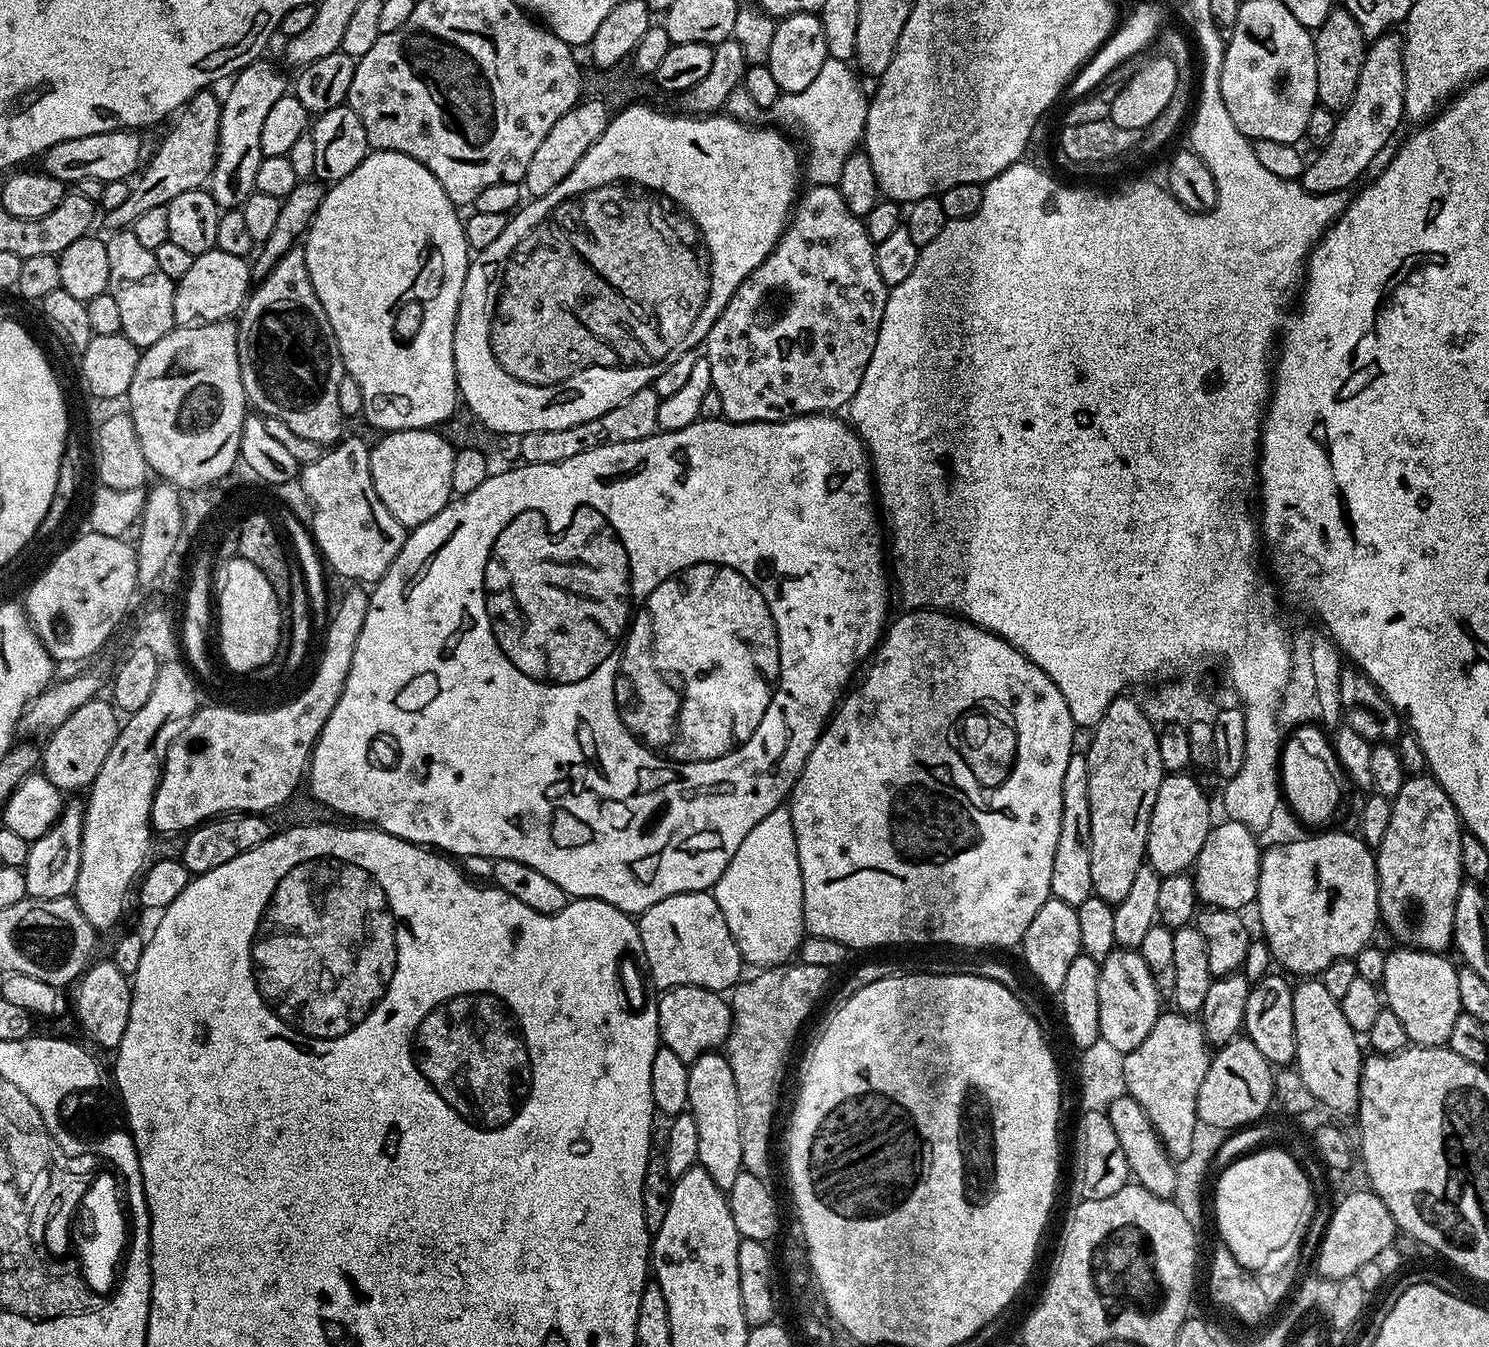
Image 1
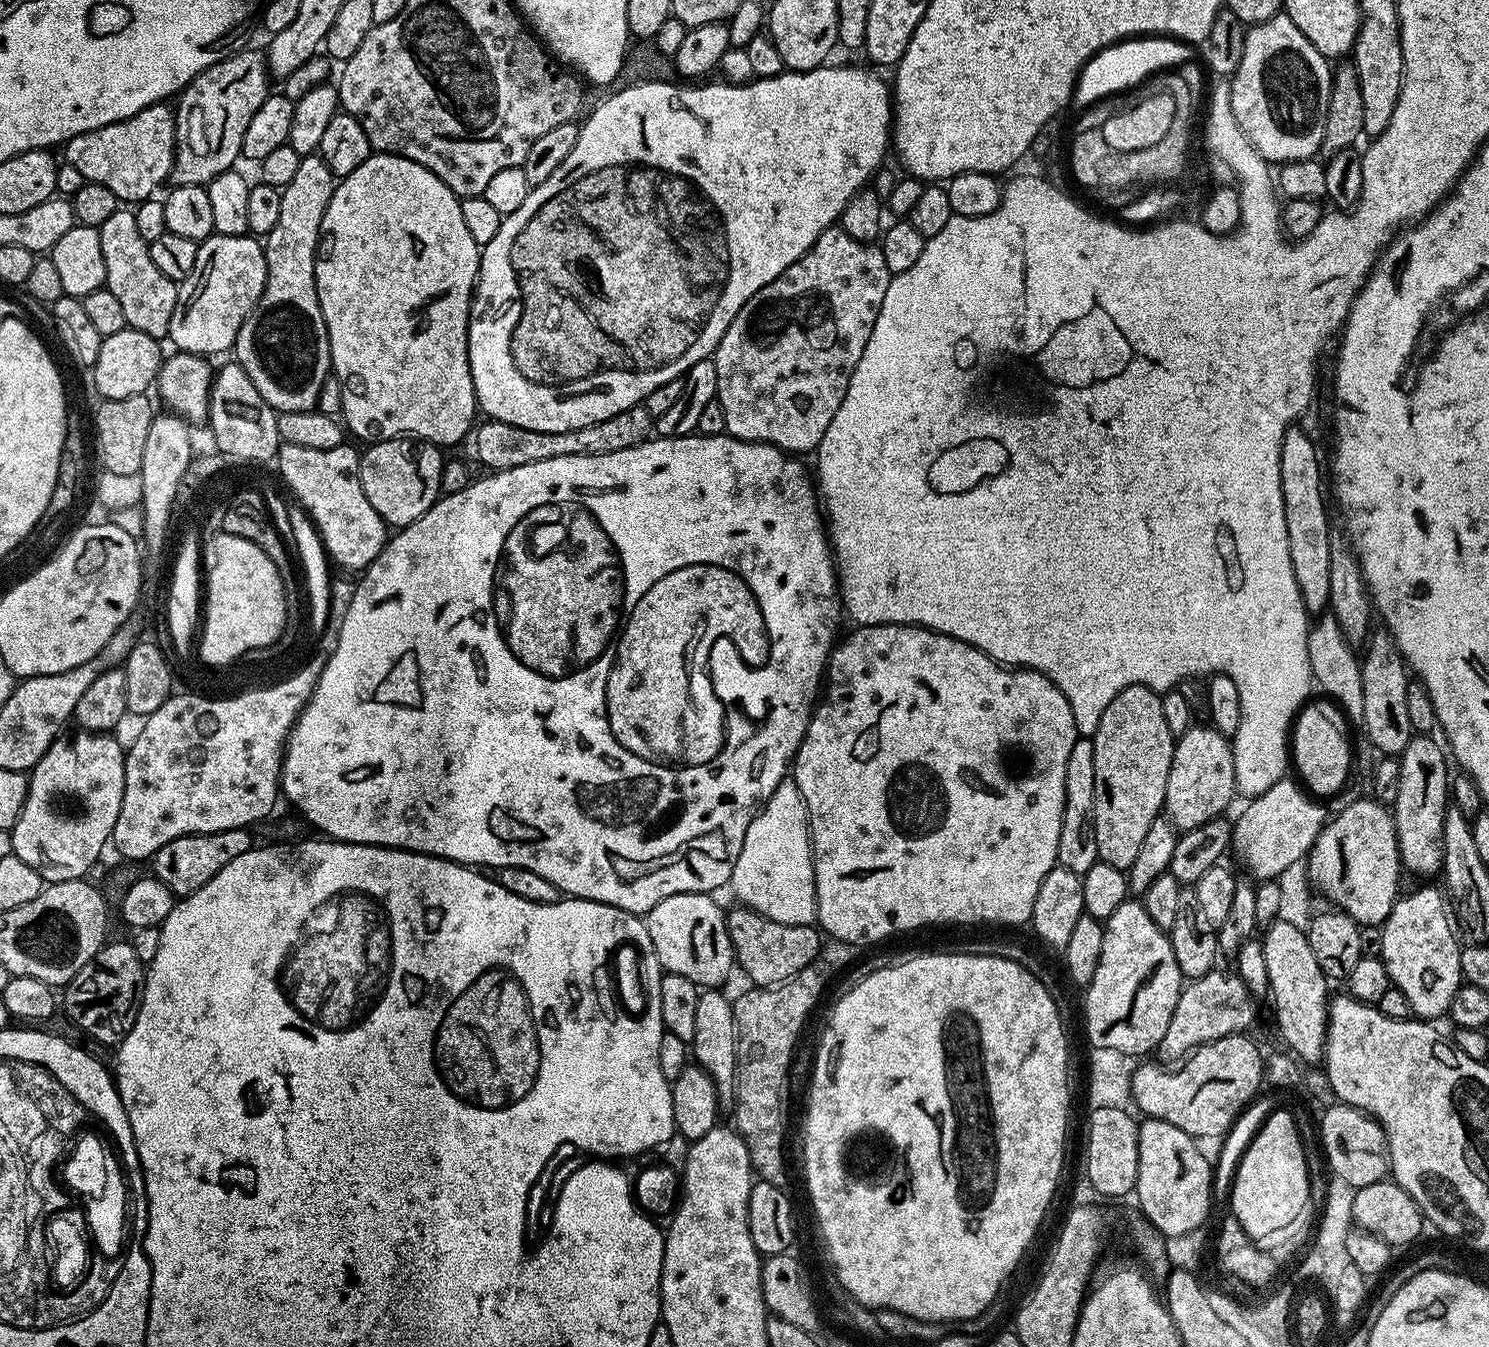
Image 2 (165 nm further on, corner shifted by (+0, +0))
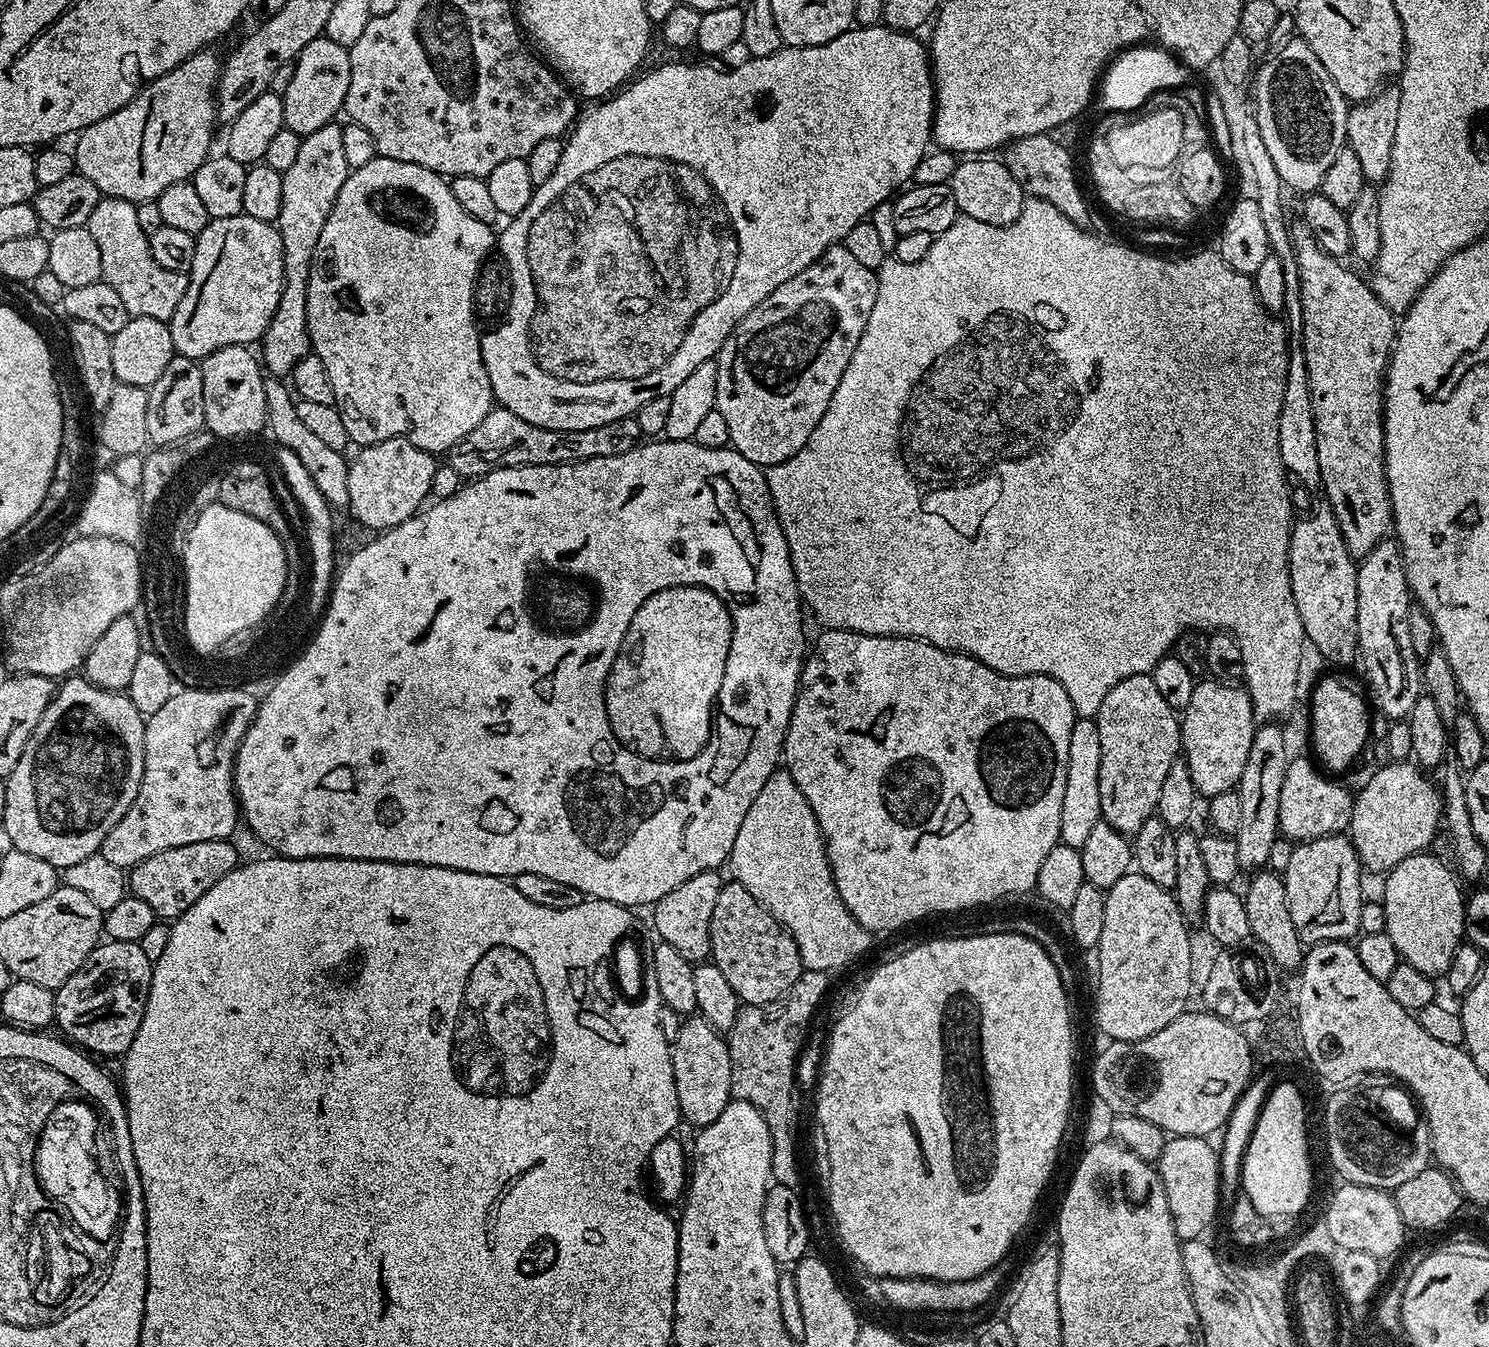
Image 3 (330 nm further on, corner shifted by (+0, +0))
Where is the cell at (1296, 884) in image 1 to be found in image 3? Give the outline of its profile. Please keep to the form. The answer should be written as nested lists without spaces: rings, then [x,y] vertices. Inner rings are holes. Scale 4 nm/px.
[[[1388,762],[1364,784],[1364,789],[1355,793],[1352,802],[1352,821],[1348,823],[1347,835],[1356,847],[1356,854],[1365,869],[1373,868],[1376,872],[1387,874],[1398,862],[1423,853],[1432,844],[1436,831],[1442,828],[1444,801],[1440,789],[1427,780],[1425,773],[1412,762]]]

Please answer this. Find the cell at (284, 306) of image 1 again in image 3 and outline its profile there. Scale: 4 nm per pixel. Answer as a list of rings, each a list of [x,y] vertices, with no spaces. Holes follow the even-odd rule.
[[[333,122],[322,126],[322,130],[314,130],[314,134],[303,137],[302,146],[298,149],[294,166],[290,166],[290,170],[282,173],[282,210],[274,223],[279,228],[282,238],[284,285],[282,286],[282,298],[278,302],[278,310],[262,337],[262,345],[264,344],[262,364],[273,377],[287,377],[291,373],[292,367],[302,357],[312,352],[312,343],[306,322],[306,294],[308,293],[310,266],[314,258],[314,250],[318,246],[318,238],[322,238],[322,226],[326,226],[326,222],[334,210],[336,199],[346,182],[349,171],[346,153],[342,147],[342,127],[339,123]]]

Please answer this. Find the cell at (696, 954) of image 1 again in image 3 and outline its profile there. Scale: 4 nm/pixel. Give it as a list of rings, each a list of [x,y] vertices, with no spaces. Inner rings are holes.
[[[716,870],[694,874],[694,878],[682,882],[682,886],[678,886],[674,890],[670,890],[670,894],[666,894],[654,906],[653,912],[656,913],[653,914],[652,920],[656,923],[659,939],[663,943],[674,946],[674,950],[678,950],[678,954],[682,954],[682,958],[693,962],[704,962],[712,955],[710,918],[714,914],[714,901],[718,899],[720,893],[722,883],[720,874]]]

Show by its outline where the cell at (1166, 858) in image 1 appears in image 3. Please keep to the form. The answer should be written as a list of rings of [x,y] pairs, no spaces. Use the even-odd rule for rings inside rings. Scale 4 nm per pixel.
[[[1204,678],[1196,683],[1194,694],[1190,694],[1190,706],[1182,709],[1180,747],[1182,759],[1186,762],[1190,778],[1194,780],[1194,786],[1201,797],[1211,798],[1233,791],[1239,785],[1242,770],[1246,770],[1246,758],[1250,758],[1250,746],[1257,727],[1258,721],[1252,714],[1252,699],[1243,687],[1215,678]]]

